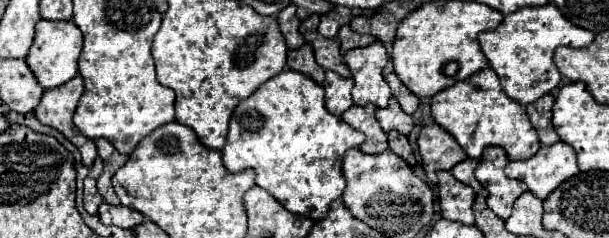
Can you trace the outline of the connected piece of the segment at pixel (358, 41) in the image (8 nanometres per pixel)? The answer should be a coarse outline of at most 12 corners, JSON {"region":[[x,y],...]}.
{"region":[[350,26],[340,28],[342,54],[364,48],[376,40],[368,34],[356,34]]}

